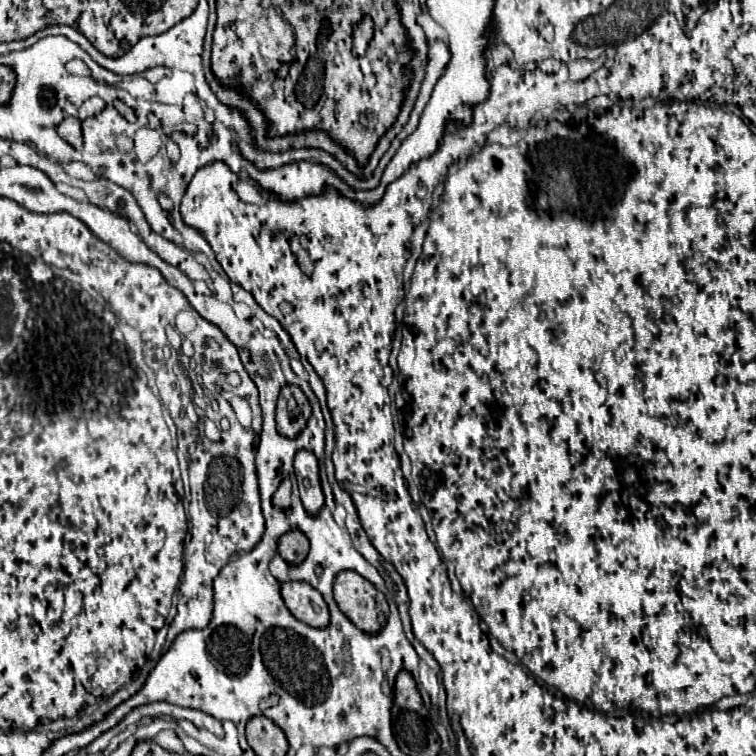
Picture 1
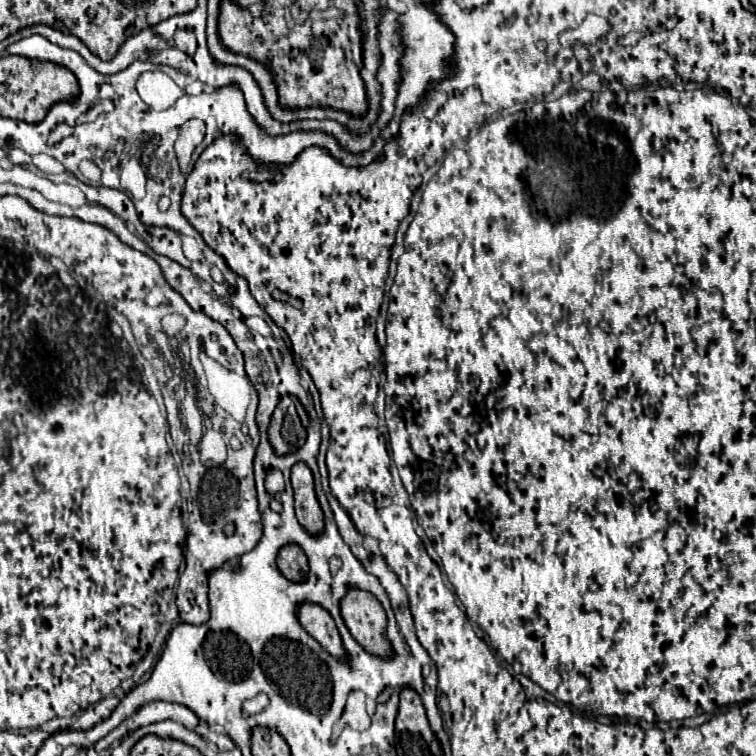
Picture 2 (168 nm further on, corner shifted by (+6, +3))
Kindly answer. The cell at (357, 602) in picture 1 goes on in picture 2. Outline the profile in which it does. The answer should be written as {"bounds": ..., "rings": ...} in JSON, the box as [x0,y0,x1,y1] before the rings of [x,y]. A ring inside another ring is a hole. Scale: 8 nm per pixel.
{"bounds":[342,590,392,658],"rings":[[[350,590],[342,602],[342,618],[354,640],[370,654],[392,658],[392,646],[386,636],[386,612],[382,604],[362,590]]]}

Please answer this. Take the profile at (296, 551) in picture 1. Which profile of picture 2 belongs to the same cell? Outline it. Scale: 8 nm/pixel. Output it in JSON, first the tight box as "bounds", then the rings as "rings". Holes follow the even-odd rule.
{"bounds":[278,544,308,582],"rings":[[[288,544],[278,554],[278,568],[290,582],[302,582],[308,574],[308,560],[300,546]]]}

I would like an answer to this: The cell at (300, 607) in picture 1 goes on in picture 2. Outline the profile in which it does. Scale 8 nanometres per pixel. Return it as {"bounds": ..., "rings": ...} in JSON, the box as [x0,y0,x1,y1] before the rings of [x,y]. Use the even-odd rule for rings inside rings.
{"bounds":[298,604,348,662],"rings":[[[300,604],[298,608],[298,618],[304,630],[318,640],[318,644],[332,654],[334,658],[340,658],[340,662],[348,662],[348,654],[344,654],[344,644],[340,638],[340,632],[336,630],[336,624],[332,616],[318,604]]]}

